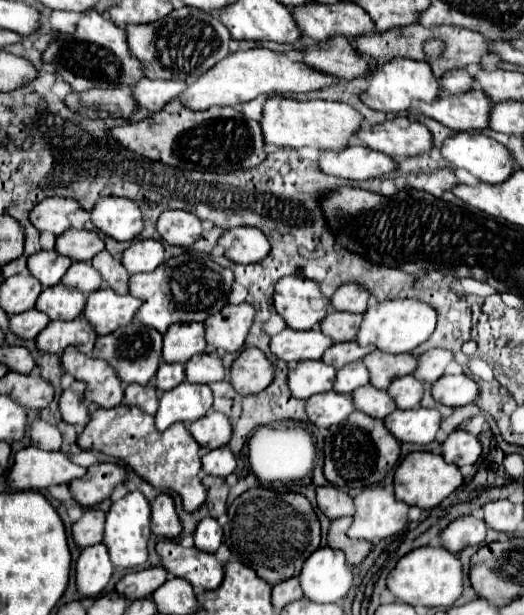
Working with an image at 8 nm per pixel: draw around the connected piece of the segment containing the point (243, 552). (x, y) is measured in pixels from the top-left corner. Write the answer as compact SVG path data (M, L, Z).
M254 487L242 493L230 507L228 507L228 523L224 525L224 541L230 547L232 555L242 561L244 565L252 567L258 577L264 577L270 585L278 585L284 579L298 577L304 561L320 547L322 529L316 511L312 509L310 501L300 493L278 493L264 487Z

